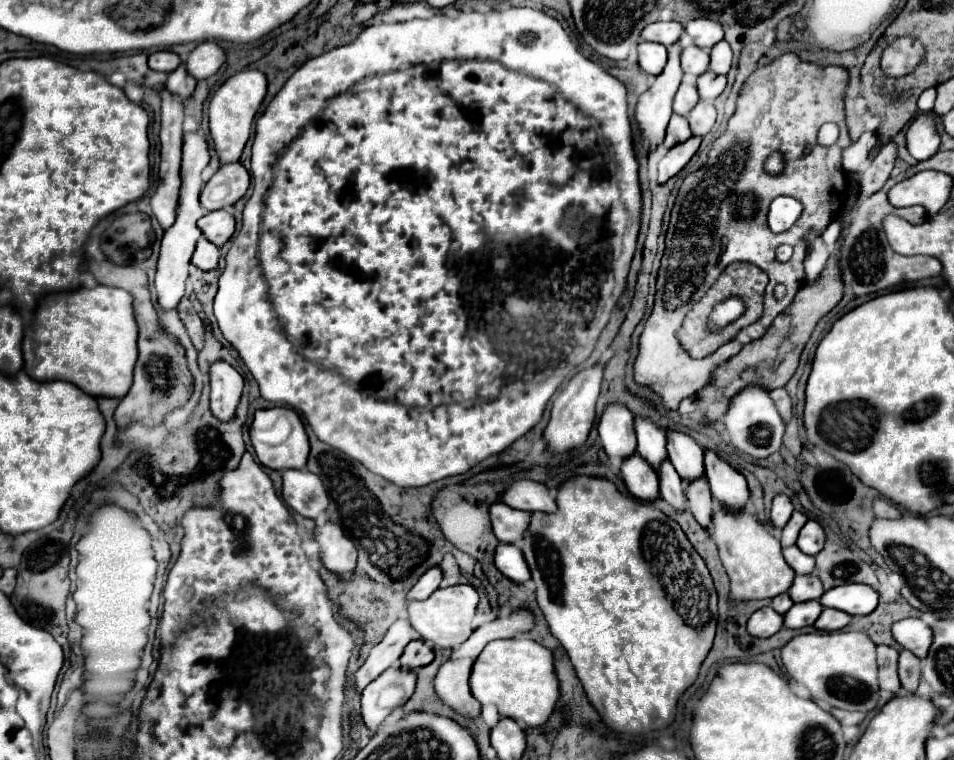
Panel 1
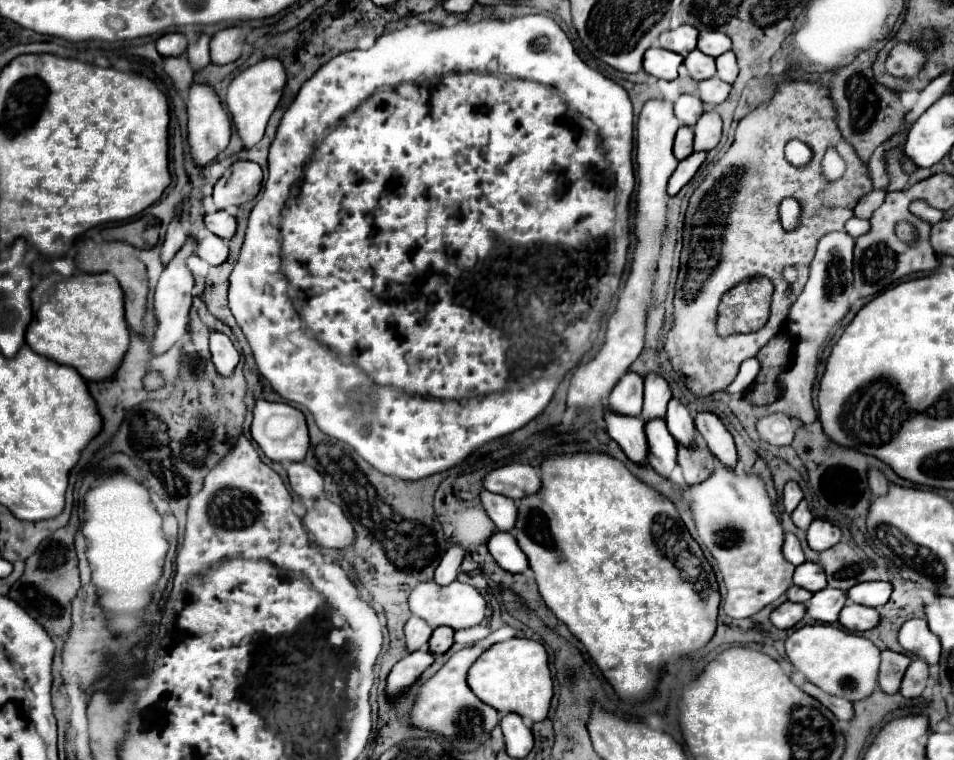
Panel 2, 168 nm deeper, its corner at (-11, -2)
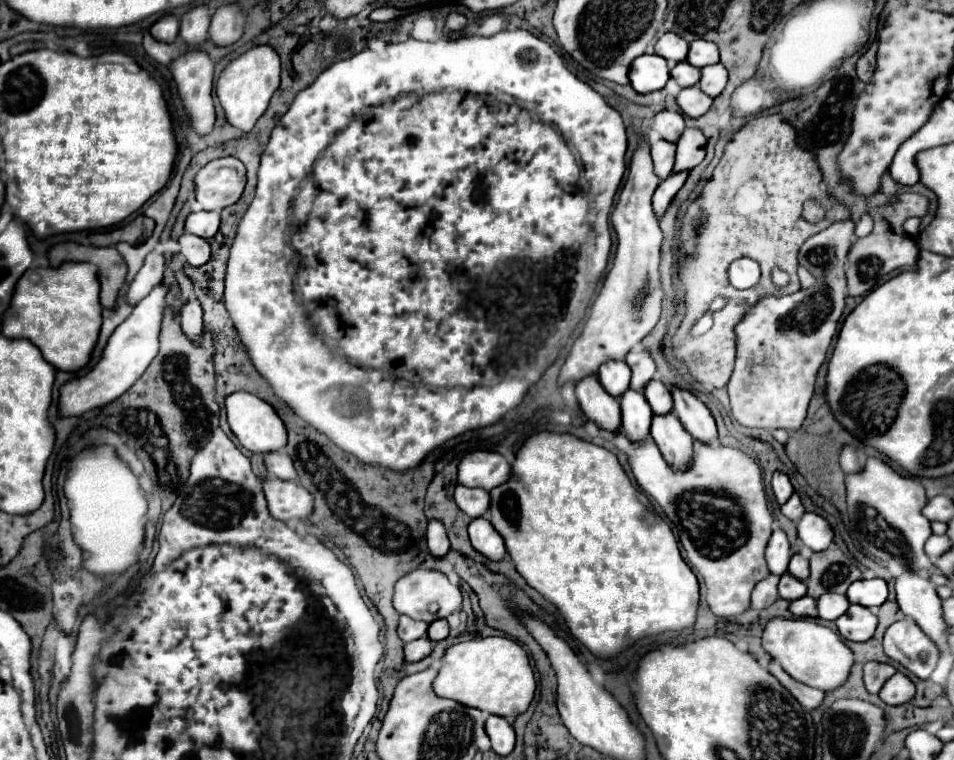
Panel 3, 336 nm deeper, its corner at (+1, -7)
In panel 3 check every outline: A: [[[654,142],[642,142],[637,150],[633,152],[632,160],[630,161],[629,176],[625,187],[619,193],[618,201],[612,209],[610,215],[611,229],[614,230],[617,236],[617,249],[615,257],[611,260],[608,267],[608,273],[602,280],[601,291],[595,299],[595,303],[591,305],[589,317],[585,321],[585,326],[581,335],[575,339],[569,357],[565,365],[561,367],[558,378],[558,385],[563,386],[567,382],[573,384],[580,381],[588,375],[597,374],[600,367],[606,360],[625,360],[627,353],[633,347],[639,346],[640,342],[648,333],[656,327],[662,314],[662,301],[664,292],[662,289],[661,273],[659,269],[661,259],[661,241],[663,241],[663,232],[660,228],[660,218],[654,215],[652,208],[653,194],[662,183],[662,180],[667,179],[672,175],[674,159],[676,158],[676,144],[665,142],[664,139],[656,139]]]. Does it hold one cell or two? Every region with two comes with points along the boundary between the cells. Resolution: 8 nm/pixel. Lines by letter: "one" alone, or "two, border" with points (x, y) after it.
A: two, border (650, 143), (649, 153), (652, 169), (661, 180)

